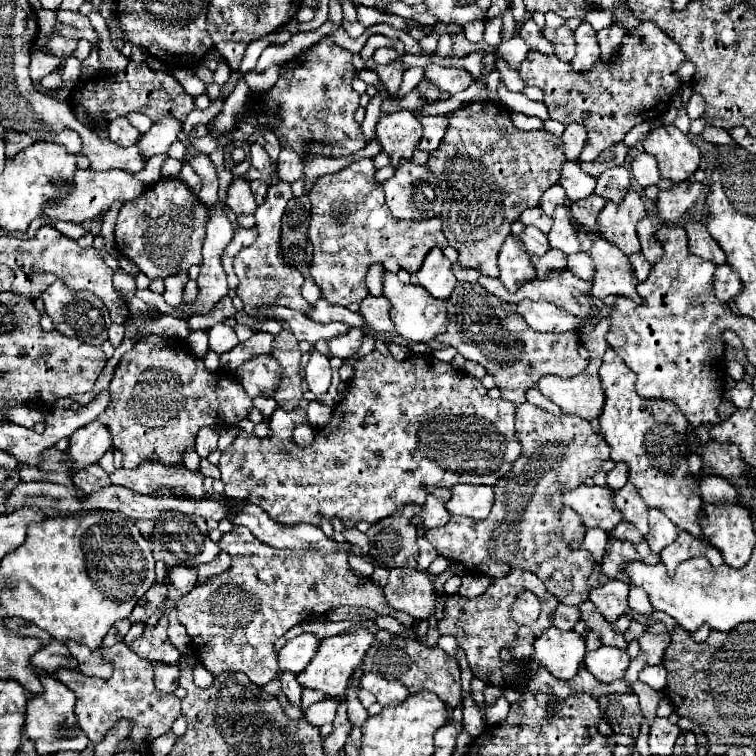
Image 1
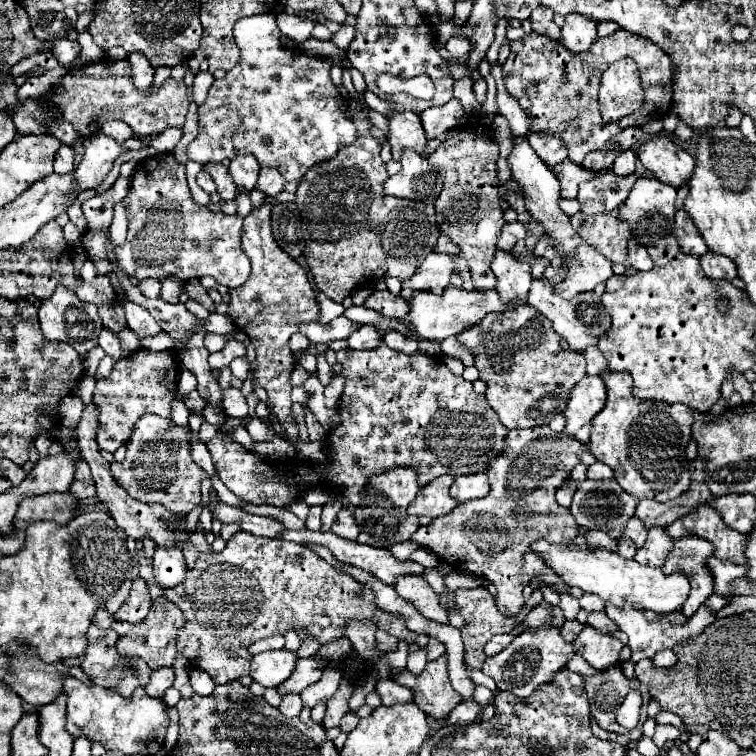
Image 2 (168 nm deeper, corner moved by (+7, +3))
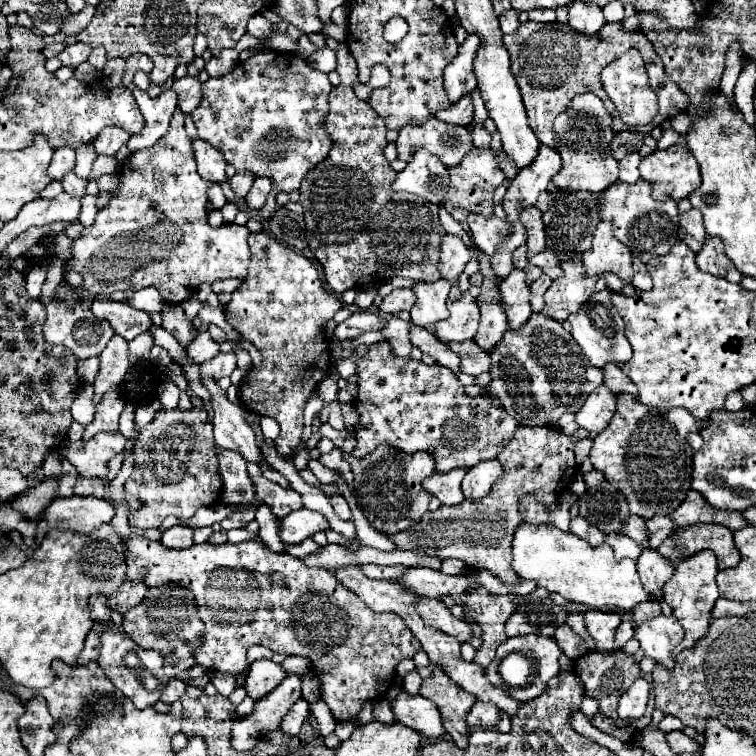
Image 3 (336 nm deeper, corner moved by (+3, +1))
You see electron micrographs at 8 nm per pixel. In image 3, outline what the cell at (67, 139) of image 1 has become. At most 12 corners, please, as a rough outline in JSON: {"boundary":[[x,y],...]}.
{"boundary":[[74,172],[64,176],[62,188],[70,196],[86,196],[86,180]]}

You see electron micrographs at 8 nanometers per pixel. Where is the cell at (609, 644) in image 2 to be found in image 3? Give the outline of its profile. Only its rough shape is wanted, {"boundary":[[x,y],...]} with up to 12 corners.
{"boundary":[[620,612],[584,614],[598,652],[614,652]]}

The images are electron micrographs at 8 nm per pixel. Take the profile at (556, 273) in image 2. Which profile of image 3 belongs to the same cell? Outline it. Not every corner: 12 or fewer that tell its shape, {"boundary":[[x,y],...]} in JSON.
{"boundary":[[540,276],[530,286],[532,310],[544,308],[544,292],[552,284],[548,276]]}

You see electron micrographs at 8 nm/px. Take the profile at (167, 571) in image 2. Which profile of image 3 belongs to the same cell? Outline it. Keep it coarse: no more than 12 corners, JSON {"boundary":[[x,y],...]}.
{"boundary":[[168,528],[160,542],[166,548],[190,548],[192,528]]}

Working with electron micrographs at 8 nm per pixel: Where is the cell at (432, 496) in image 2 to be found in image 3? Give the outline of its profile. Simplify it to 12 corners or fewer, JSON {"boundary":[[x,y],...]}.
{"boundary":[[468,470],[434,472],[422,484],[442,504],[464,500],[462,480]]}

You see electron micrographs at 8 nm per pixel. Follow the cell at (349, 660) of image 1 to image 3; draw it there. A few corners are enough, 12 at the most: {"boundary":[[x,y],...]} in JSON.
{"boundary":[[298,676],[254,704],[230,732],[232,748],[252,750],[278,730],[302,698]]}

